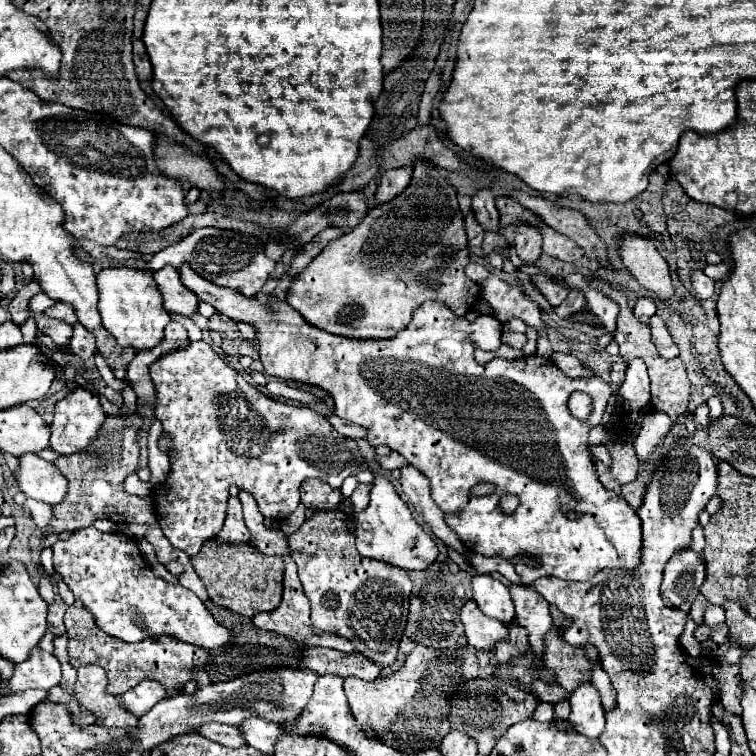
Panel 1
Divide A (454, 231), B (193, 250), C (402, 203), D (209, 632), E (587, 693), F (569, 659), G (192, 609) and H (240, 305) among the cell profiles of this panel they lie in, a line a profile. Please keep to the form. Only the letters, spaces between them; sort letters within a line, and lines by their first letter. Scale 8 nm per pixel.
A C
B
D G
E
F
H

